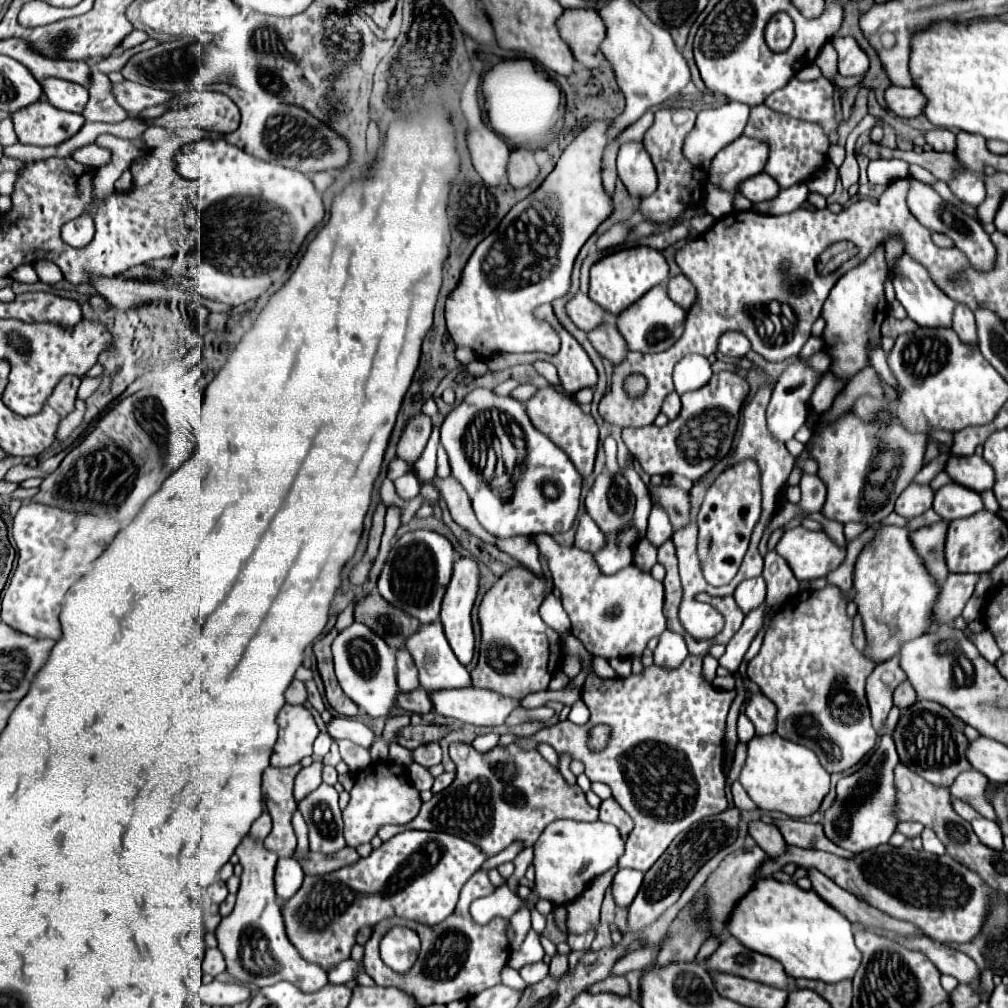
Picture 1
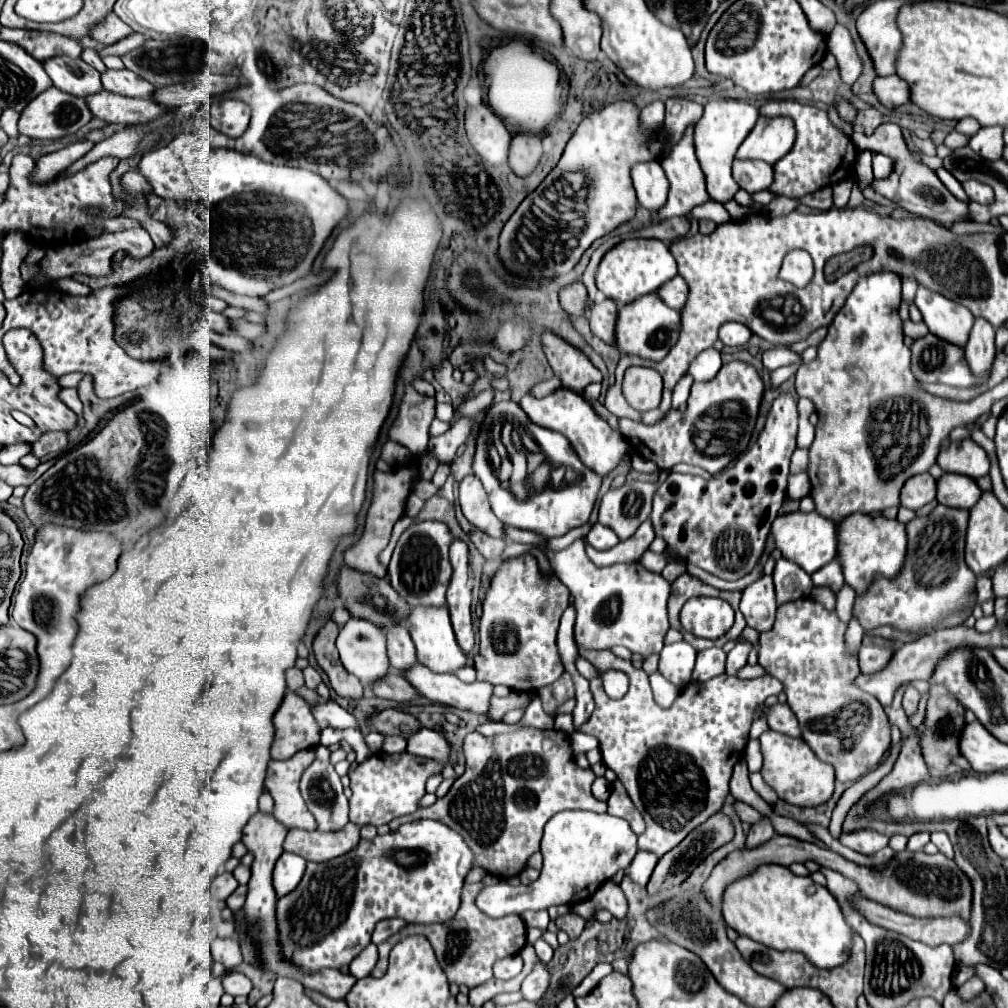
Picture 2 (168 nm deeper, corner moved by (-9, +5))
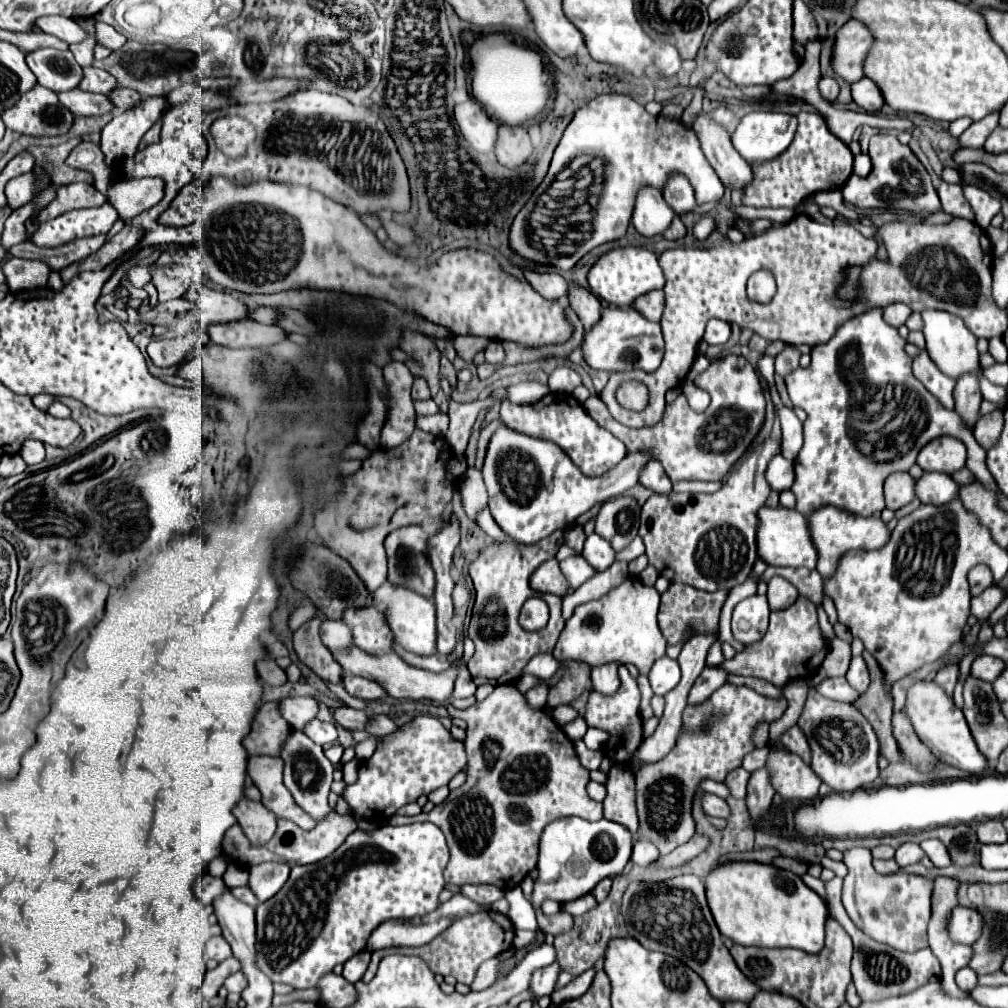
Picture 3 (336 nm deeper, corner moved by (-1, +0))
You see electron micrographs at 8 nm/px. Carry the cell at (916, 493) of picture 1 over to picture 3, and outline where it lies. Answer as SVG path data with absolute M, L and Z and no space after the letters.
M894 472L884 480L886 508L898 510L914 498L914 478L908 472Z

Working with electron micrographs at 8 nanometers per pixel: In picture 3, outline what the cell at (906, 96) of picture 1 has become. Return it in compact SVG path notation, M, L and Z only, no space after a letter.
M862 78L852 84L852 98L866 112L878 112L884 106L882 92L870 78Z

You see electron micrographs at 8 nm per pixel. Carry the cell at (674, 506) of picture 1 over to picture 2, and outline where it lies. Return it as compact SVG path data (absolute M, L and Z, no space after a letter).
M784 393L776 397L772 403L772 409L768 413L766 425L758 437L758 441L742 455L738 461L732 461L724 471L716 473L712 479L702 479L694 475L680 475L670 473L664 483L658 485L654 493L654 505L652 505L652 525L656 535L666 539L666 545L678 551L680 559L688 563L698 565L700 569L726 579L736 581L742 575L748 575L756 561L760 559L766 537L770 533L772 521L778 517L778 511L782 507L782 501L786 497L786 481L788 481L788 465L790 457L796 449L796 429L798 429L798 401L794 395Z

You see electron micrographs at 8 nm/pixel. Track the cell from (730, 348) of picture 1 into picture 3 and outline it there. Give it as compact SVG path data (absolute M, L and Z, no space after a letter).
M710 320L706 324L704 340L708 344L724 344L730 338L730 324L724 320Z

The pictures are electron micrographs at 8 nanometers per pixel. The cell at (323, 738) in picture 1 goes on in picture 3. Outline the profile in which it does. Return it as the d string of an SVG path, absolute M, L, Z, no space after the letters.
M316 718L304 726L304 734L310 736L320 746L328 746L328 744L334 744L338 740L336 726L332 722L322 722Z

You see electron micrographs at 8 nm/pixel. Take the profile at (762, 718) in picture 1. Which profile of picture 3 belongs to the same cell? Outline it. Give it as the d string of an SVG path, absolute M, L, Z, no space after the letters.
M792 726L790 730L786 730L784 734L782 734L782 744L790 750L790 752L794 752L794 754L798 754L806 764L810 764L810 748L806 748L806 736L804 736L804 732L798 728L798 726Z

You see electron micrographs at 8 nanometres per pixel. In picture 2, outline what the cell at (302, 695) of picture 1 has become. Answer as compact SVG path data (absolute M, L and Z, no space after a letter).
M292 667L286 671L286 683L288 683L288 691L298 691L304 685L304 675L298 667Z

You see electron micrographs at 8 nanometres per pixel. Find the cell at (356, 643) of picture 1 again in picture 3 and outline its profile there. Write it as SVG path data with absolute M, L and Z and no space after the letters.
M324 620L320 626L322 642L330 650L344 650L352 646L352 634L348 632L348 626L342 620Z

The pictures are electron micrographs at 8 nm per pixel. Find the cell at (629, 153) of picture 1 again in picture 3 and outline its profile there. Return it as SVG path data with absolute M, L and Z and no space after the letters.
M642 188L638 192L632 224L642 236L652 238L662 234L670 226L674 216L676 212L666 204L666 200L662 198L662 192L654 188Z

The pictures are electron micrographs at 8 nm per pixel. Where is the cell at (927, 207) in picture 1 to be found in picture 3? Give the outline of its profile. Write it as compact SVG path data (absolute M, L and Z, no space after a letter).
M876 134L870 138L870 160L872 172L866 178L856 174L840 188L844 202L854 204L856 208L900 208L910 212L938 212L940 198L932 186L930 174L922 166L922 162L914 156L910 146L898 142L892 134Z

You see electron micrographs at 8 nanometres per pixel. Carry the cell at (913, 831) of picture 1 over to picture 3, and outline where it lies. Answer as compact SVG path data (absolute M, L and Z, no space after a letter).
M906 842L906 844L902 844L898 850L896 850L896 862L902 866L902 868L906 868L906 866L910 866L910 864L916 864L916 862L920 862L922 858L924 858L924 852L922 852L922 848L918 846L918 844L912 844L912 842Z

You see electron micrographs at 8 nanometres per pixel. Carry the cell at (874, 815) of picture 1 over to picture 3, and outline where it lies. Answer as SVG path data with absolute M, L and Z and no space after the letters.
M852 848L844 852L844 864L848 866L848 876L844 878L842 902L850 920L872 940L888 944L900 952L916 952L926 948L932 882L924 876L903 872L880 876L872 868L872 854L868 848Z

